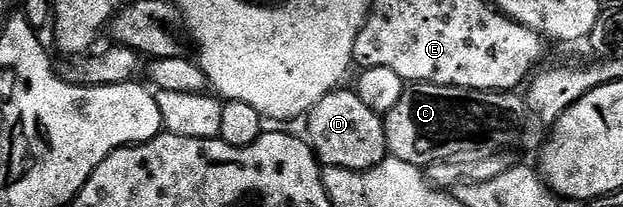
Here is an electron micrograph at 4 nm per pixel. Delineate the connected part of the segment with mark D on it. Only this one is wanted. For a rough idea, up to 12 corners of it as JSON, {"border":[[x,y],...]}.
{"border":[[354,90],[306,116],[324,168],[368,171],[388,158],[384,116]]}

